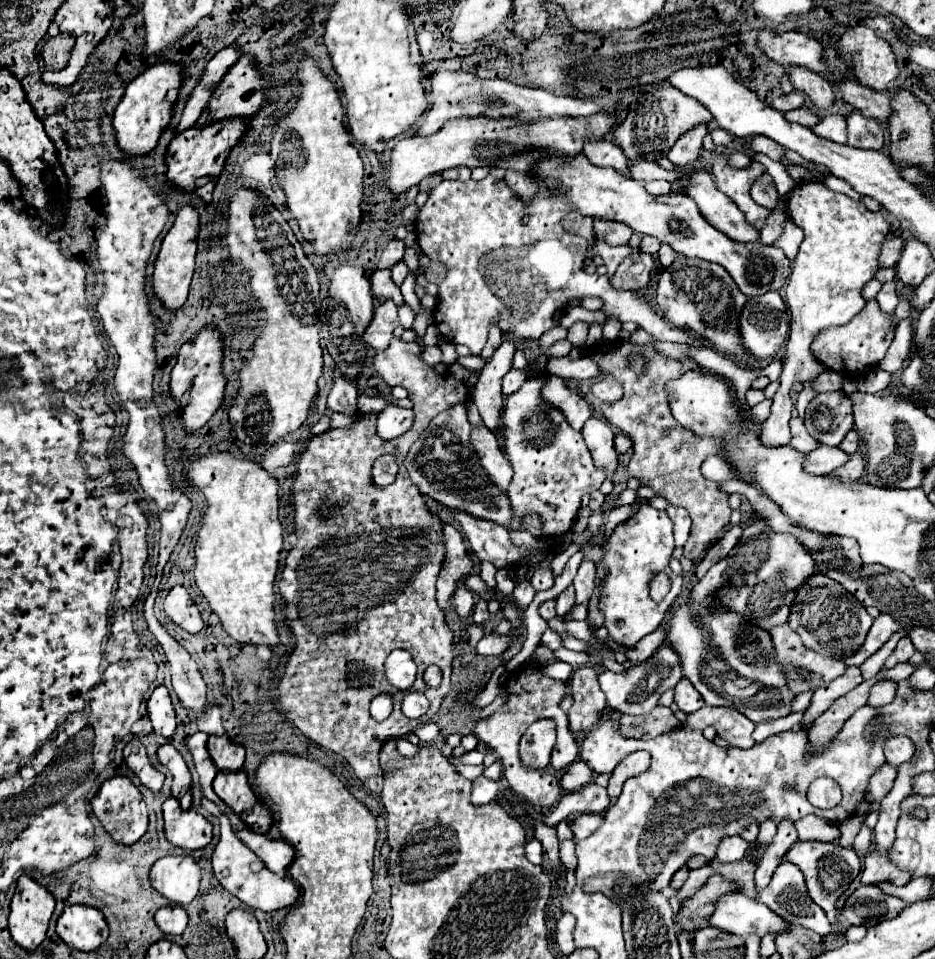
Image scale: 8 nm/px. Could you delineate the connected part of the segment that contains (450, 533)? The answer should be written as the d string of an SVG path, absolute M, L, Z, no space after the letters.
M443 523L443 545L445 545L445 559L437 575L437 603L445 611L457 585L465 579L465 575L471 573L473 563L467 555L463 535L449 523Z

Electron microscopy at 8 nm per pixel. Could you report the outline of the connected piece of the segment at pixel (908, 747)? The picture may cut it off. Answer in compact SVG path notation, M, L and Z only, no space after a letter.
M893 737L885 743L885 757L891 767L899 767L903 763L909 763L915 755L915 745L907 737Z

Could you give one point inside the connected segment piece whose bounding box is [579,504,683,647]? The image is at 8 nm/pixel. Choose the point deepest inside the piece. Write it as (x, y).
(640, 548)

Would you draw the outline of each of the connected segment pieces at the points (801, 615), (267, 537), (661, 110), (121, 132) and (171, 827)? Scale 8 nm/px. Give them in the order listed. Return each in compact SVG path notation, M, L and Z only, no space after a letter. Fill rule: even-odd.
M801 585L795 591L795 601L799 603L791 605L791 615L787 621L789 627L801 637L807 649L813 649L815 653L835 657L841 661L851 657L851 653L855 653L863 645L869 627L873 623L873 617L857 601L857 597L847 593L841 585L819 585L819 587ZM821 635L837 635L837 637L821 641Z
M209 453L195 459L187 477L207 499L207 511L195 543L197 563L193 575L197 587L235 641L277 645L273 581L283 547L277 515L277 479L259 463L235 459L231 453Z
M653 83L653 85L635 85L621 91L617 101L627 103L627 115L621 123L615 125L615 143L623 147L629 159L645 157L649 153L667 155L667 149L691 127L699 123L709 123L711 113L695 99L679 93L669 83Z
M157 63L127 85L111 119L111 125L115 131L115 143L125 157L145 157L157 145L161 131L171 121L171 107L177 99L181 81L183 81L183 75L179 65Z
M173 797L163 803L163 819L165 837L175 847L195 851L203 849L211 841L211 823L195 811L181 811L179 801Z

